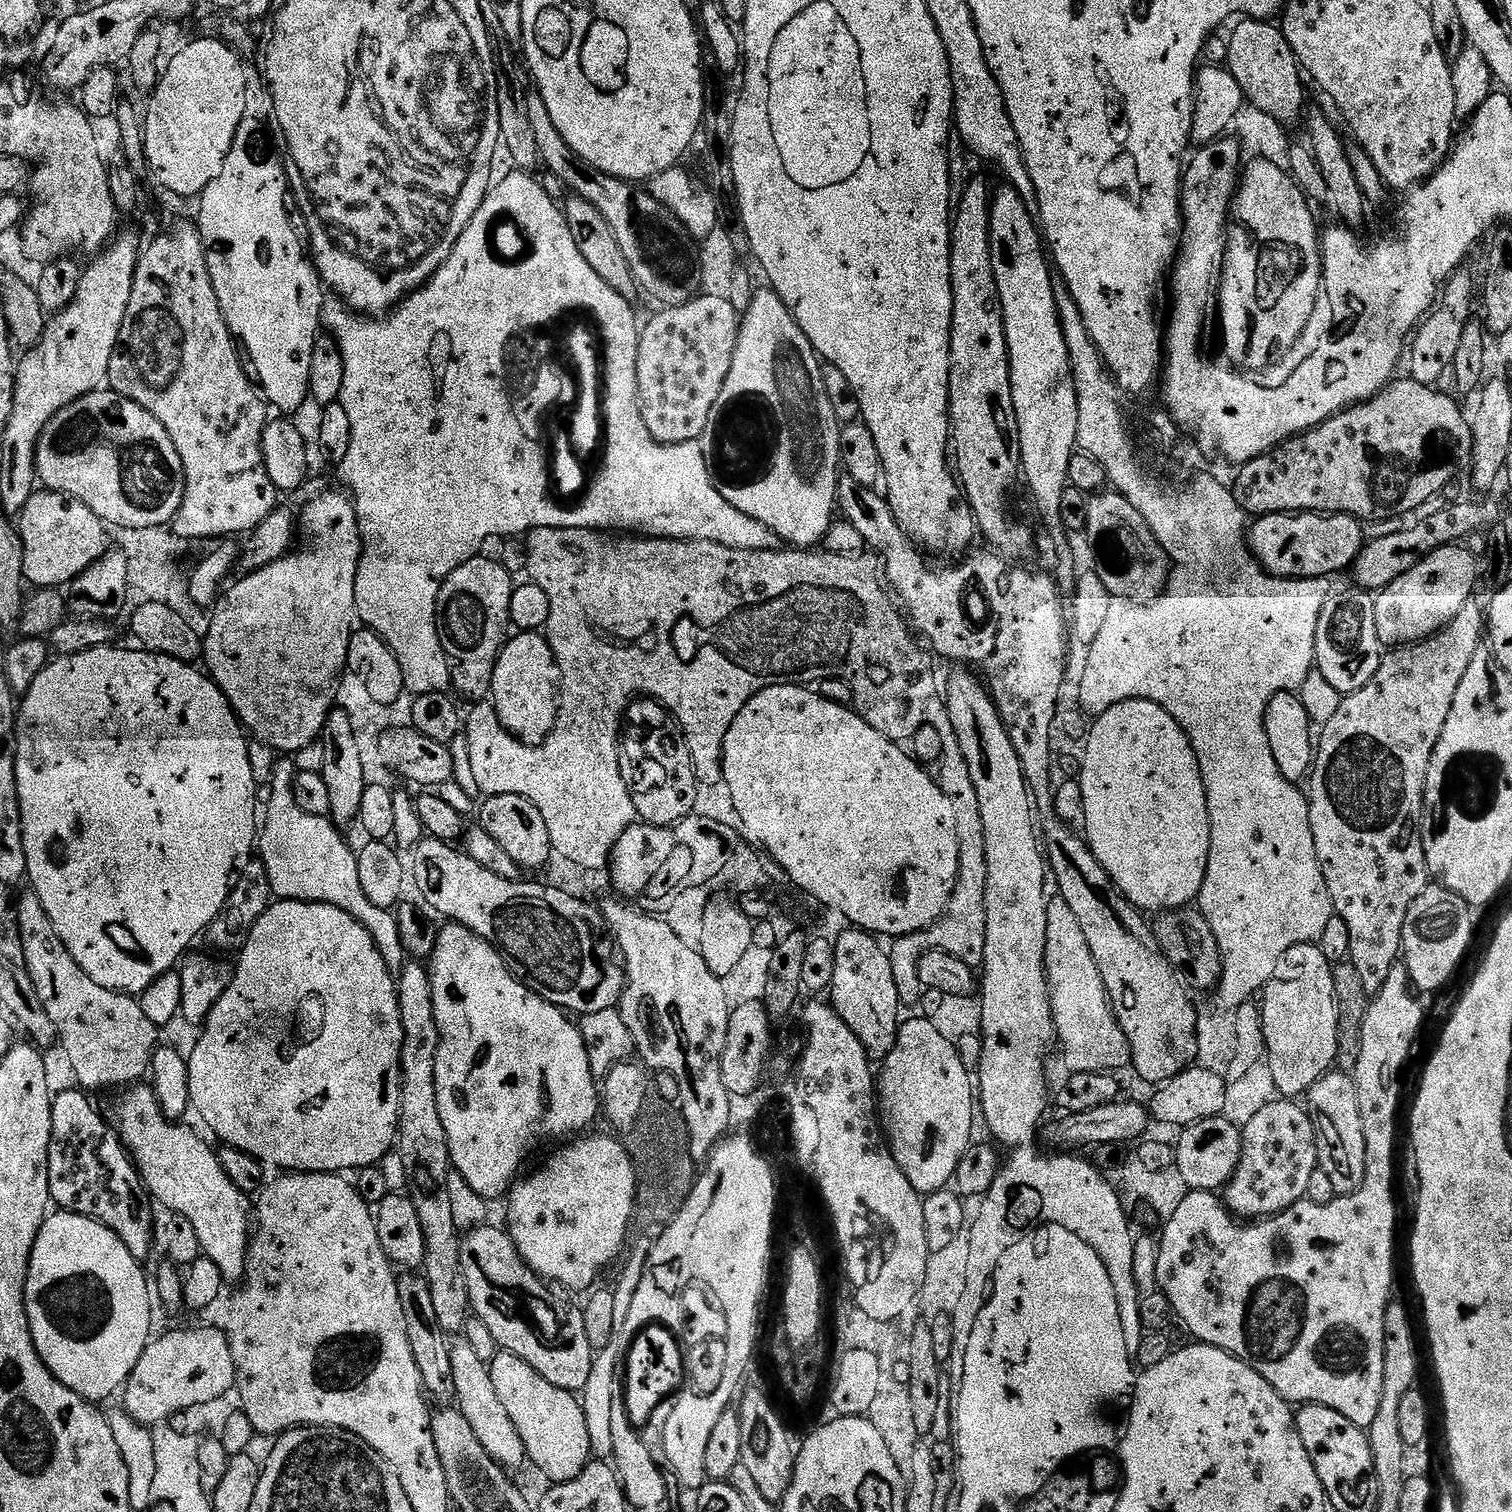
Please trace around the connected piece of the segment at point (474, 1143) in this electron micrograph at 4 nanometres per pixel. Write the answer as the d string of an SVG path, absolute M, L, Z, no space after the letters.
M445 923L439 929L436 948L430 957L430 979L432 981L432 997L434 998L434 1018L440 1031L438 1058L434 1066L434 1078L438 1090L438 1114L442 1114L442 1126L446 1129L446 1142L450 1150L452 1167L466 1182L470 1182L473 1190L489 1202L507 1197L514 1181L521 1175L520 1167L528 1160L531 1152L536 1152L547 1140L560 1140L584 1134L602 1112L602 1096L598 1091L597 1077L590 1070L590 1058L586 1054L584 1039L579 1027L572 1024L564 1009L556 1007L548 1000L543 1000L536 992L532 992L512 974L503 955L489 941L483 940L469 928L460 924Z

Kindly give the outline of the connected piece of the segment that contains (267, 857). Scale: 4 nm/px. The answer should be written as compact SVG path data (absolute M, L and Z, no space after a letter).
M281 775L272 781L270 785L272 797L268 800L268 813L265 816L263 813L262 827L258 832L258 856L268 875L273 897L276 900L305 900L308 904L329 904L338 906L338 910L346 910L350 918L362 922L362 926L370 930L390 971L394 974L403 972L406 967L406 953L402 936L399 934L397 913L382 906L374 906L370 898L366 898L366 890L362 890L362 881L358 878L357 853L354 848L352 852L351 846L344 841L345 833L328 816L315 816L302 810L302 806L295 800L293 783L291 775L289 777Z

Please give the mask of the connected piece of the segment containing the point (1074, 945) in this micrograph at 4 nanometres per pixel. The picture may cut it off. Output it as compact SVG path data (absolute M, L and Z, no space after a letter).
M1059 898L1049 899L1046 914L1046 970L1056 1023L1056 1039L1064 1047L1064 1064L1069 1073L1112 1072L1130 1060L1128 1039L1112 1010L1108 991L1088 949L1086 934L1074 918L1074 910Z

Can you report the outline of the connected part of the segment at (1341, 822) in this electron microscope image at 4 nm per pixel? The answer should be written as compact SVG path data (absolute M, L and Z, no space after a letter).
M1476 598L1466 601L1464 608L1458 611L1456 617L1444 628L1428 639L1419 643L1409 644L1405 647L1393 647L1380 661L1380 668L1371 677L1365 688L1352 692L1343 697L1338 706L1338 714L1330 718L1318 732L1318 747L1314 752L1314 767L1310 773L1312 789L1307 789L1308 809L1310 810L1310 830L1314 834L1314 850L1318 854L1318 862L1322 874L1326 878L1326 886L1330 890L1330 898L1335 915L1340 916L1346 922L1350 934L1350 954L1348 957L1360 976L1364 990L1370 996L1380 993L1386 979L1390 976L1390 970L1398 962L1402 941L1404 939L1404 923L1410 906L1430 887L1428 875L1428 863L1426 862L1426 850L1424 849L1424 834L1426 831L1426 809L1424 806L1424 787L1426 786L1426 774L1430 766L1430 758L1434 754L1434 746L1442 734L1442 726L1446 726L1446 718L1450 714L1450 706L1454 706L1454 694L1458 694L1458 682L1466 675L1470 666L1470 658L1474 658L1476 651L1482 647L1482 641L1486 636L1486 608Z

